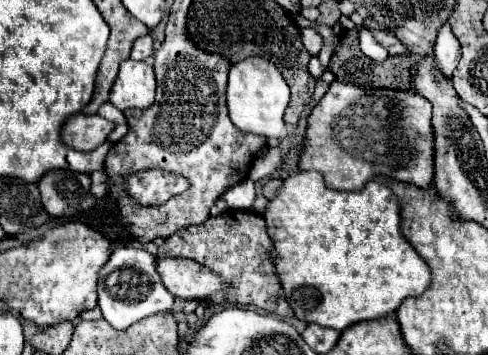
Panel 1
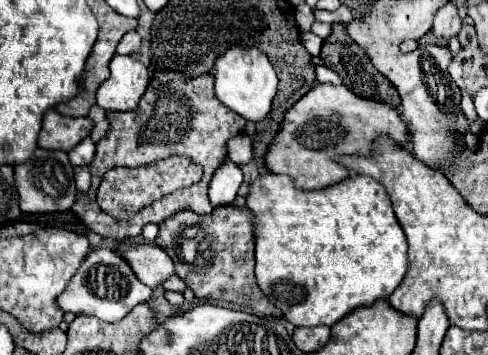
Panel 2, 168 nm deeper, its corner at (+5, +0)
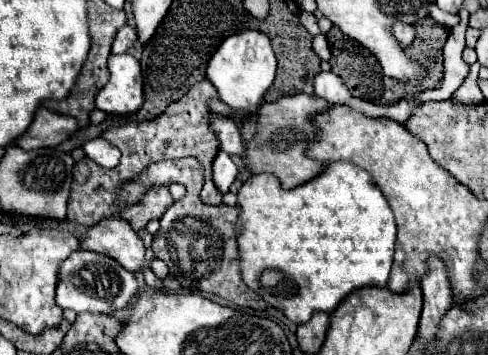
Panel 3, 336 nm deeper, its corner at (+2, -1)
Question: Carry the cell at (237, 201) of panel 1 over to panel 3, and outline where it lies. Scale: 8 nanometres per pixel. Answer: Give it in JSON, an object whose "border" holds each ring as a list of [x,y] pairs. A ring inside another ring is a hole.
{"border":[[[218,151],[212,161],[212,177],[214,177],[214,185],[220,189],[220,193],[226,193],[230,189],[236,175],[238,175],[238,169],[236,169],[234,161],[224,151]]]}

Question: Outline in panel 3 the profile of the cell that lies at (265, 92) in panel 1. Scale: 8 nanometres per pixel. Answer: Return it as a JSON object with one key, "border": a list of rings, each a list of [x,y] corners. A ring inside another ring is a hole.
{"border":[[[240,31],[226,37],[206,67],[206,79],[216,87],[218,99],[240,111],[256,111],[262,103],[262,95],[274,81],[276,57],[270,39],[262,31]]]}

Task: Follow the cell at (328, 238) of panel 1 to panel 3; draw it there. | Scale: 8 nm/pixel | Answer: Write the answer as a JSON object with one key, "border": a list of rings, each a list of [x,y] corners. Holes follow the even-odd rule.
{"border":[[[350,161],[328,163],[320,175],[290,191],[284,191],[274,175],[252,175],[236,197],[240,207],[236,227],[240,229],[242,281],[290,321],[306,323],[316,311],[332,313],[348,293],[360,287],[386,285],[394,257],[396,223],[380,187],[358,165]]]}

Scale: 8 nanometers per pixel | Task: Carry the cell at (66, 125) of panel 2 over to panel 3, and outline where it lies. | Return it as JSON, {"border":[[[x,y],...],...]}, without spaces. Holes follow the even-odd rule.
{"border":[[[38,107],[28,131],[22,133],[12,145],[26,151],[40,149],[40,147],[56,147],[58,143],[68,139],[76,129],[78,125],[70,117],[56,115],[46,107]]]}

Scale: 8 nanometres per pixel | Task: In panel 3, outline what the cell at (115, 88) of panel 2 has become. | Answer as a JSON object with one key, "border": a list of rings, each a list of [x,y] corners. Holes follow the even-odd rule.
{"border":[[[124,53],[108,57],[110,81],[96,95],[96,107],[108,115],[128,115],[142,107],[142,71],[140,63]]]}

